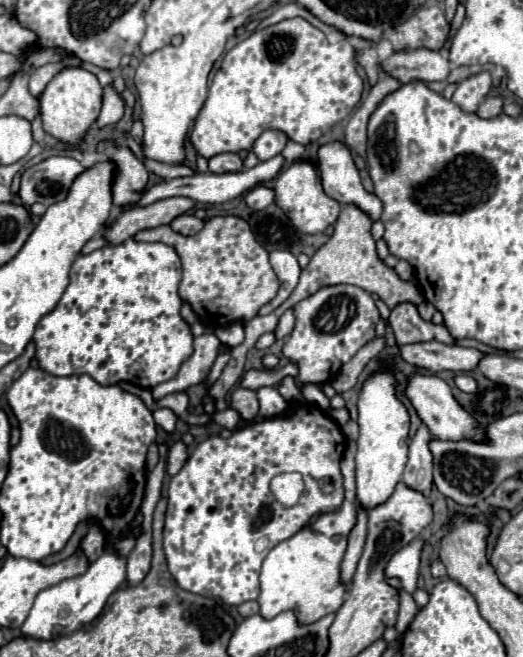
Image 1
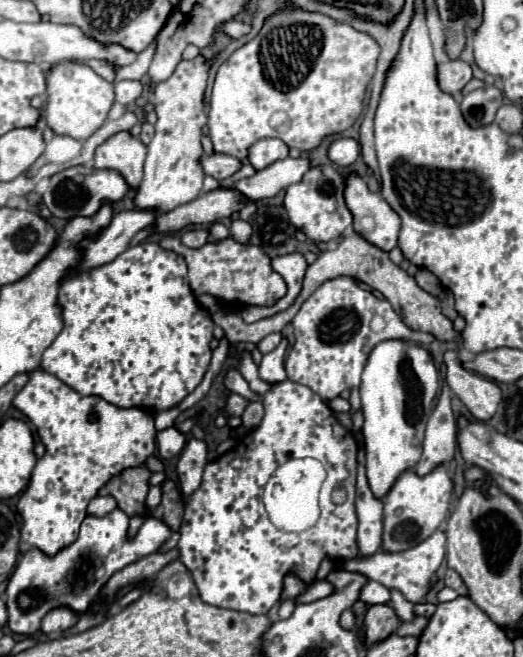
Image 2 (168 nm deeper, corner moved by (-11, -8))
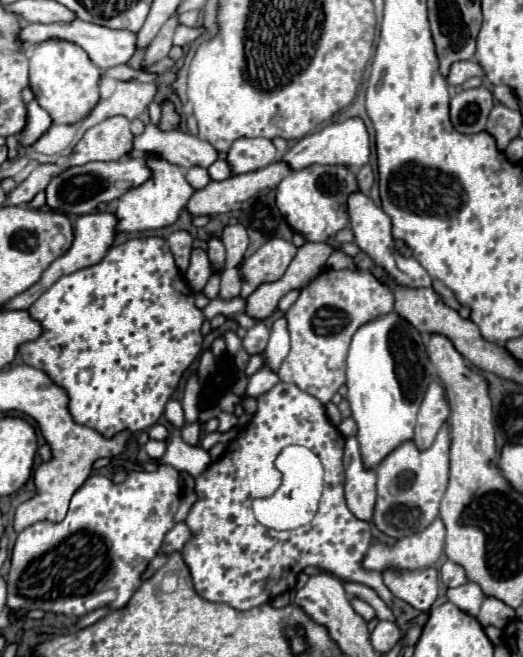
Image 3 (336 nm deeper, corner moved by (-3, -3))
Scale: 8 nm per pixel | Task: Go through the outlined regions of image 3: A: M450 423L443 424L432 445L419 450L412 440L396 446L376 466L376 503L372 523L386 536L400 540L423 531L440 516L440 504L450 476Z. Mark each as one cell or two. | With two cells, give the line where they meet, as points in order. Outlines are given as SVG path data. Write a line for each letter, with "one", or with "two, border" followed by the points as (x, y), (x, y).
A: one

